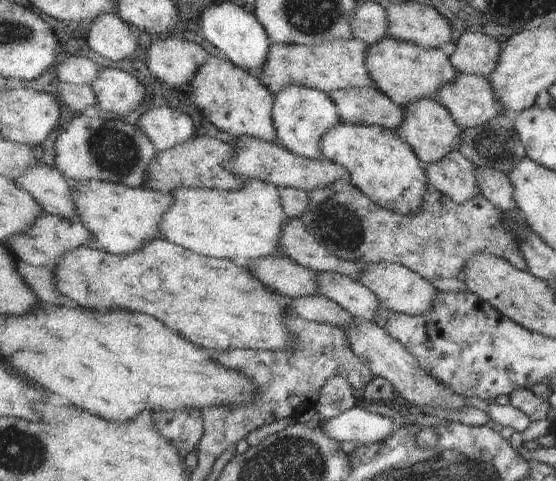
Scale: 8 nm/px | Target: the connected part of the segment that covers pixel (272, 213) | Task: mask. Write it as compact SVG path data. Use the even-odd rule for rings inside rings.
M243 180L244 186L232 191L180 187L171 192L175 200L160 224L161 237L199 255L240 263L279 256L284 224L289 220L280 188L262 180Z

